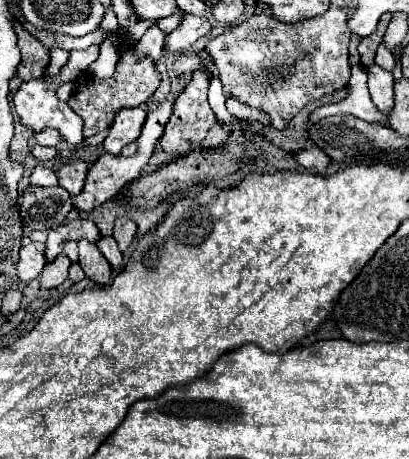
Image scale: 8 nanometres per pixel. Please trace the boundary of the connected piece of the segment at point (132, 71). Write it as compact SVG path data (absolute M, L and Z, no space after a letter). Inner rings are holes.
M134 48L122 52L122 58L116 66L116 74L112 78L98 80L90 74L84 74L82 80L84 82L78 82L74 96L68 100L68 106L72 110L76 110L78 116L84 120L84 136L86 138L98 134L100 130L106 130L112 124L114 114L120 108L134 108L134 106L146 104L152 98L152 94L156 92L158 84L160 84L160 76L156 72L154 62L150 58L138 60Z

